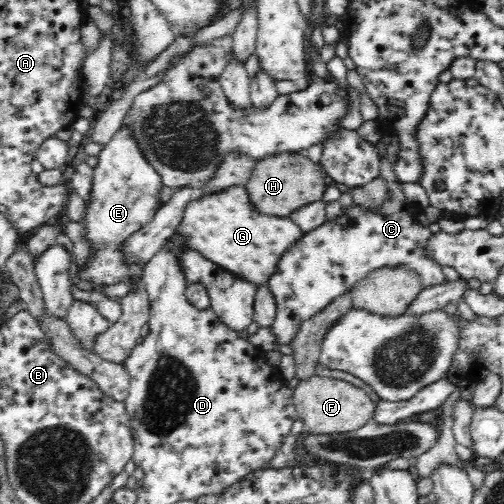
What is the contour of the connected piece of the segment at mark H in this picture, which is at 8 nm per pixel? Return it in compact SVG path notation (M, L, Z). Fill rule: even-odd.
M282 152L259 160L250 172L250 182L246 182L246 190L252 204L262 214L290 217L300 206L323 199L326 172L320 163L308 160L306 154Z

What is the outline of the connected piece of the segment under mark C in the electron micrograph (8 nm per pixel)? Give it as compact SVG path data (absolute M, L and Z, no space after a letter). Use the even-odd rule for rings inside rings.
M398 180L396 183L386 184L387 194L382 204L366 207L363 204L355 203L350 210L344 210L340 218L336 218L332 222L328 220L319 228L303 233L301 238L298 238L296 243L282 254L276 273L266 282L267 287L275 296L277 306L276 318L270 328L277 338L277 346L288 345L302 322L324 310L335 298L351 292L358 283L364 281L370 273L376 270L410 270L420 279L419 284L422 286L422 290L450 282L446 280L446 276L442 272L442 264L438 263L438 260L434 259L430 253L430 240L434 238L434 234L428 230L428 227L420 226L418 208L402 194L400 183Z

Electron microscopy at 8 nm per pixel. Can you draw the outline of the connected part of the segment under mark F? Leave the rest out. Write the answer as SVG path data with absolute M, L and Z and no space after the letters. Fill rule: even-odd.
M314 375L300 379L296 388L293 388L292 403L304 422L304 430L316 434L340 434L358 430L372 421L375 413L374 402L364 389L346 380L326 376Z

